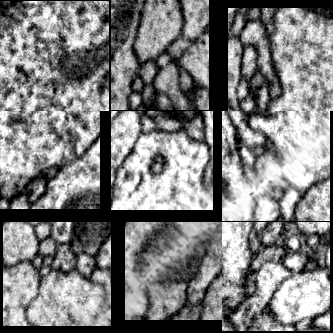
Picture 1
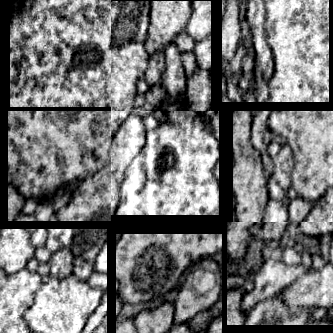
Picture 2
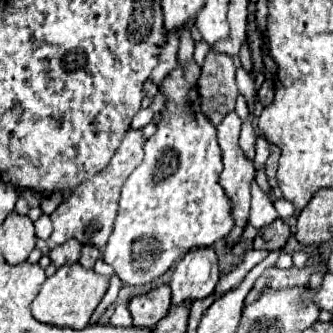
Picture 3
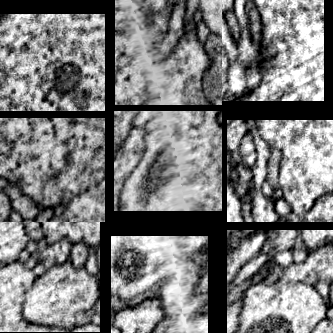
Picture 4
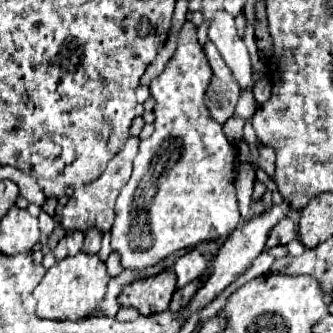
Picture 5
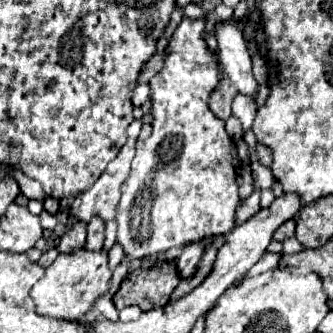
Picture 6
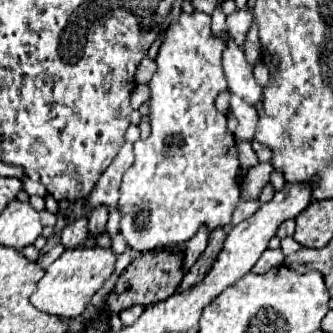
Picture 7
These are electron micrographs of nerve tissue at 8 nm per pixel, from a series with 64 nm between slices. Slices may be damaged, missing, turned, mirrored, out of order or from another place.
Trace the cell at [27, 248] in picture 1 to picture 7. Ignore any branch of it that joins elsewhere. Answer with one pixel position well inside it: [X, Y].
[19, 225]

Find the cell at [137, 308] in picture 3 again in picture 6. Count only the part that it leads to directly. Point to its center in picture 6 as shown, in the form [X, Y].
[149, 288]

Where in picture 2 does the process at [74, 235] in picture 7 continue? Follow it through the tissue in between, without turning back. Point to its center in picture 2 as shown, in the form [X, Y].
[61, 264]

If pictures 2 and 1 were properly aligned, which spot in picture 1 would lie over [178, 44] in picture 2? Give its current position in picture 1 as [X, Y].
[172, 46]

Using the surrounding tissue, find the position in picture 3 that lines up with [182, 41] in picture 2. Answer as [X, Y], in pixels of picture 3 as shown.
[194, 40]

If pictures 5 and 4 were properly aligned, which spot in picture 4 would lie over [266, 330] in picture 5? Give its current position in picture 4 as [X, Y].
[269, 332]

